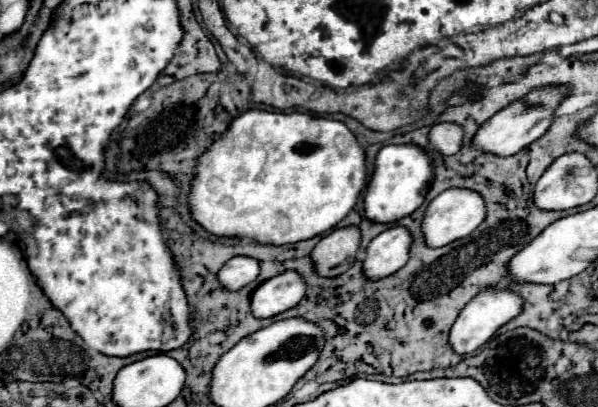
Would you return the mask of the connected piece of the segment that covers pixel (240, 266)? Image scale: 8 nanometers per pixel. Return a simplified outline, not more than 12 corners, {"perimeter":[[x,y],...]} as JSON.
{"perimeter":[[237,255],[219,271],[223,287],[237,291],[255,281],[259,261]]}

